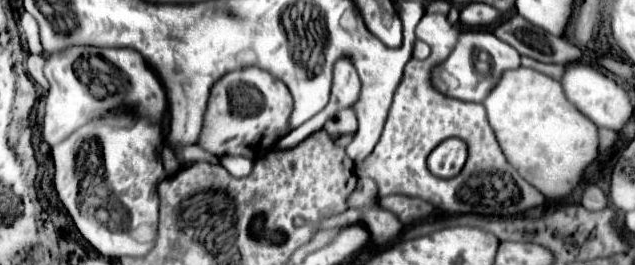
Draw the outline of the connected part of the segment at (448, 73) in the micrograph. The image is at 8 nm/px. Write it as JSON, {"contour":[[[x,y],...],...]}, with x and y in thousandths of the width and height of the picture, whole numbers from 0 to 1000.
{"contour":[[[729,117],[713,200],[682,260],[682,321],[704,366],[726,381],[761,381],[783,321],[789,283],[817,253],[820,208],[770,117]]]}

